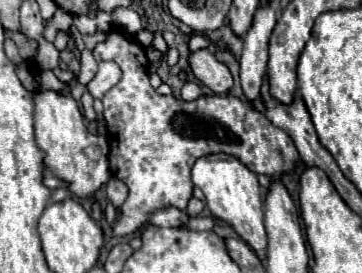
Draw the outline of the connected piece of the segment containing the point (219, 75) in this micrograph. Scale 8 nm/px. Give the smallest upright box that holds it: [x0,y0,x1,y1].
[190,49,234,95]

